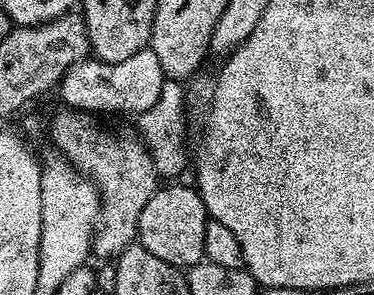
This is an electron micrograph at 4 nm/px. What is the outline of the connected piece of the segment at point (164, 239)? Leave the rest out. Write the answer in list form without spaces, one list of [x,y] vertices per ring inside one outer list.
[[[182,184],[163,185],[152,196],[152,200],[148,200],[144,212],[140,212],[137,241],[157,259],[187,270],[205,257],[204,231],[210,217],[197,189],[191,185],[178,185]]]

